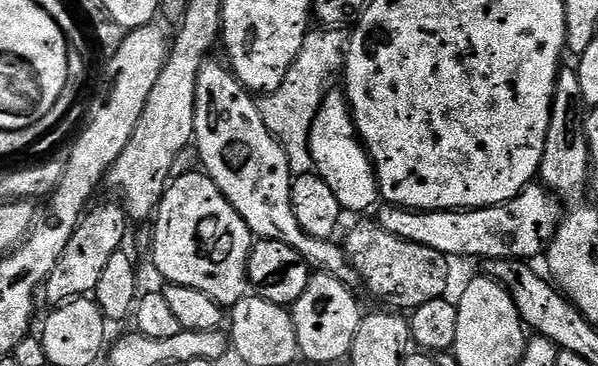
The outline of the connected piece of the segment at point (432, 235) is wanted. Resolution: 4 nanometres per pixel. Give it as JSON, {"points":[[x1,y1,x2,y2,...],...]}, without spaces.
{"points":[[531,183,520,195,503,204,494,204,490,208,468,208,465,210,447,210,445,212,419,212,397,206,382,206,377,209,376,223,388,234,396,238,404,238,408,242,416,242,416,246,428,246,437,252,443,252,447,258,454,256,475,256,478,260,516,260,533,261,533,256,541,257,544,249,554,238,558,222,564,215,564,208,553,192,541,183]]}

